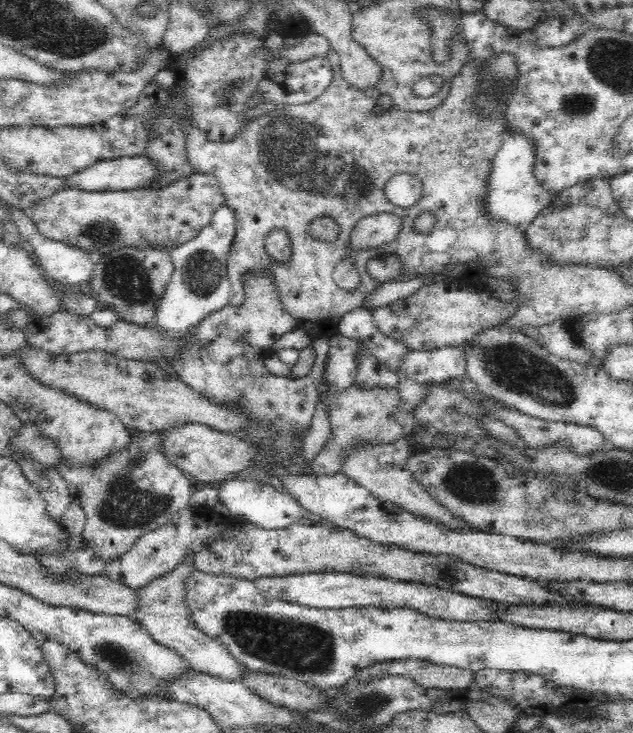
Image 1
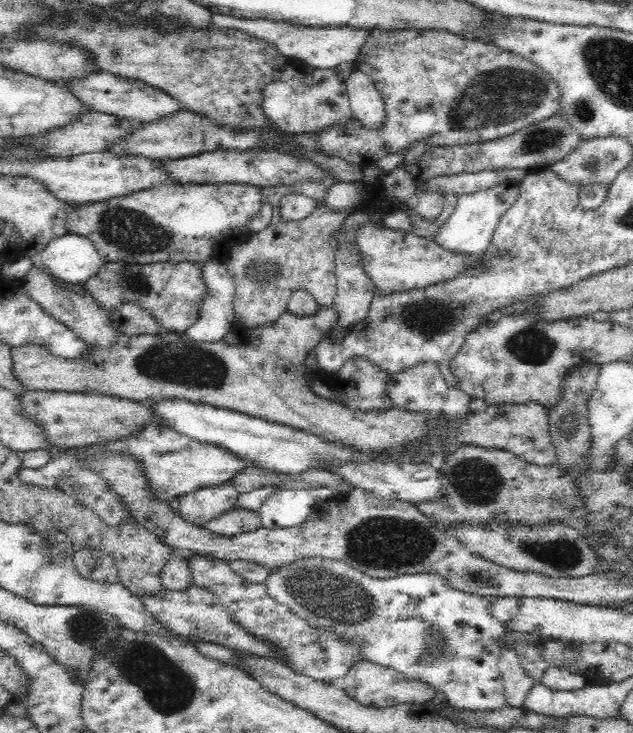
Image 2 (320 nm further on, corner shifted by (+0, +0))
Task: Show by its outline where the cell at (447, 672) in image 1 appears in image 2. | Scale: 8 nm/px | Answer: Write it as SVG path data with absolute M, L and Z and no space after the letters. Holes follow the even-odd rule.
M364 660L355 662L338 684L342 685L348 696L351 696L356 702L372 708L394 706L394 704L404 704L404 702L422 704L422 702L431 700L436 691L434 687L420 680L408 680L401 672L393 668L383 667Z

